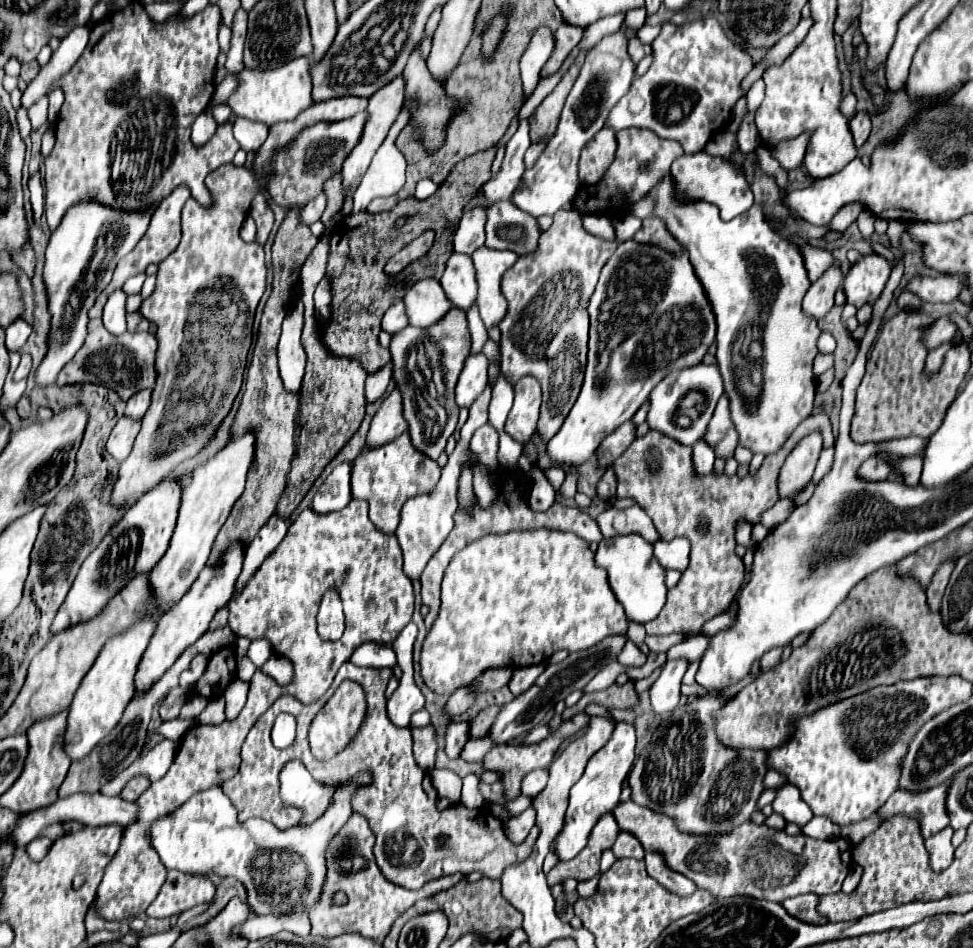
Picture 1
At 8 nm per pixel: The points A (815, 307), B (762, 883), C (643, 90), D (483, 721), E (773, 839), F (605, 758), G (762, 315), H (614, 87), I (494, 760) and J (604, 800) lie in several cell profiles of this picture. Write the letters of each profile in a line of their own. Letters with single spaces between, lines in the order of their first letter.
A
B E
C
D
F J
G
H
I

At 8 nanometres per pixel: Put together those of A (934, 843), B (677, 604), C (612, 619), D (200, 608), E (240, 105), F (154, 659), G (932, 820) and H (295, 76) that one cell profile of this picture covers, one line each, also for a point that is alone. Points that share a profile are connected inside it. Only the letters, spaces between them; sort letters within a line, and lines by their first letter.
A
B
C
D F
E H
G

